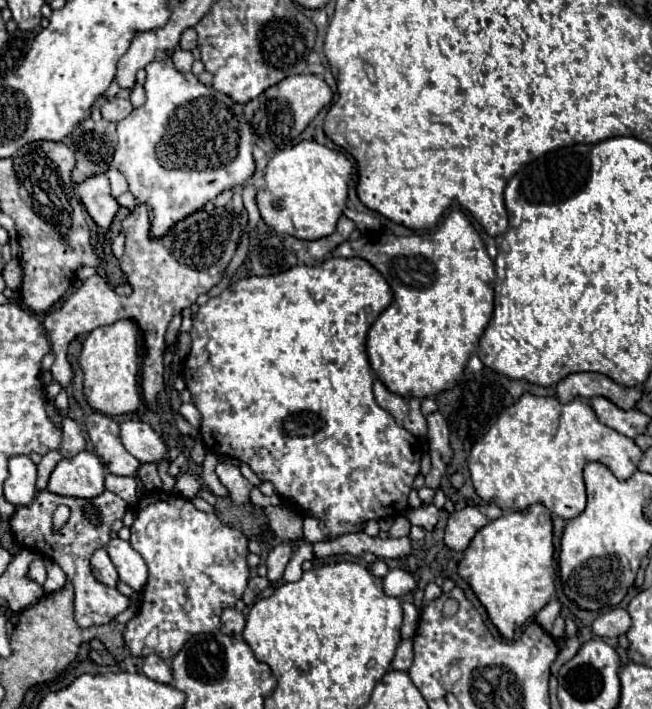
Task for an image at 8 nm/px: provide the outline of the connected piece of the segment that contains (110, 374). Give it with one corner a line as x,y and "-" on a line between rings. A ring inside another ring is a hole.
118,320
116,324
96,328
88,334
80,352
80,366
84,372
84,396
92,410
108,416
136,412
142,398
138,390
138,328
132,320

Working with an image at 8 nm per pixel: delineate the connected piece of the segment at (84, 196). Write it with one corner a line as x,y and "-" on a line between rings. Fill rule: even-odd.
100,174
100,176
92,176
88,180
84,180
82,184
78,184
78,196
84,204
84,208
88,210
88,214
92,216
92,220
100,226
100,228
108,228
112,218
116,216
120,204
116,202
116,198
110,194
110,180
108,176

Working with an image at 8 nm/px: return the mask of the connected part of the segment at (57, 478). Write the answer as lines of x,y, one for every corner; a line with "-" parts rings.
82,450
72,458
58,462
48,480
48,490
58,496
96,498
104,492
104,464
94,452

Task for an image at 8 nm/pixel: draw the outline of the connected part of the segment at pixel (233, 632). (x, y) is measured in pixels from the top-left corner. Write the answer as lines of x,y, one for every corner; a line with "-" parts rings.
226,608
222,612
220,620
222,620
222,632
228,636
240,636
246,626
246,618
242,616
242,612
238,612
234,608

